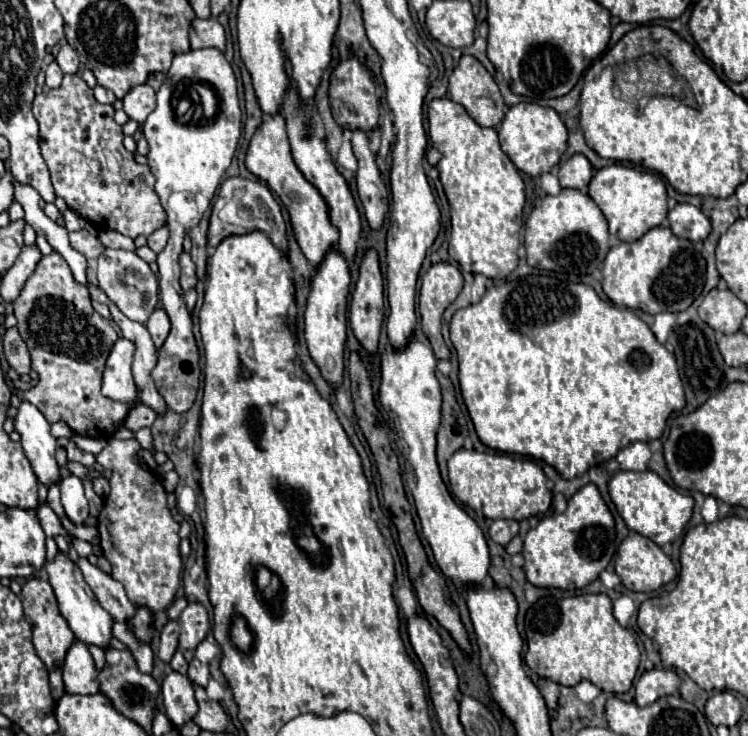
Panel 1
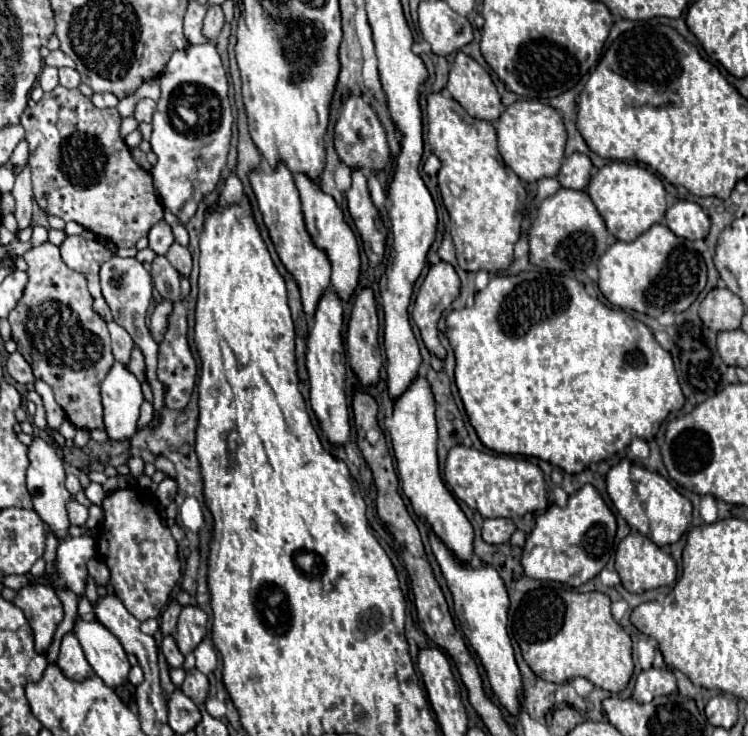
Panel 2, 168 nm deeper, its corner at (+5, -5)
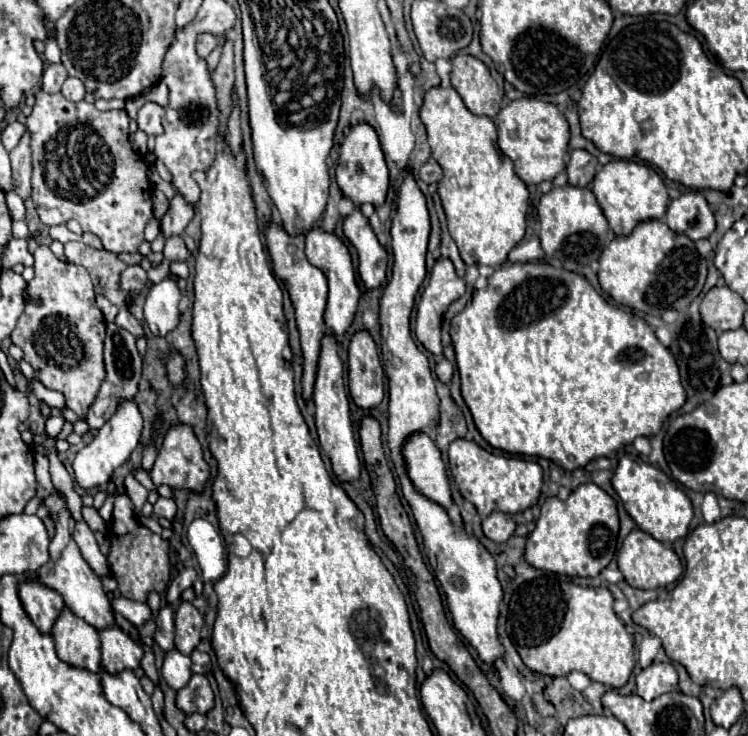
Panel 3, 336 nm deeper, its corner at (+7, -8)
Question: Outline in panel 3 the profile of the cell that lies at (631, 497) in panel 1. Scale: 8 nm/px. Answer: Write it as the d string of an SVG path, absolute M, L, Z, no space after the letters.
M623 456L613 474L613 488L619 494L625 510L631 514L635 524L651 534L659 542L675 542L677 538L687 536L689 524L693 520L693 504L687 494L659 468L653 468L649 462Z

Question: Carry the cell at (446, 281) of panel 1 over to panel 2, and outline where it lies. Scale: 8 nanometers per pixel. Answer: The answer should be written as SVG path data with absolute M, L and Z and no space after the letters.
M439 261L437 265L431 265L415 297L415 305L411 313L413 321L417 323L421 331L421 339L429 349L429 353L437 355L439 359L445 359L445 349L437 337L437 321L445 311L445 307L449 307L457 299L459 285L461 283L453 265Z

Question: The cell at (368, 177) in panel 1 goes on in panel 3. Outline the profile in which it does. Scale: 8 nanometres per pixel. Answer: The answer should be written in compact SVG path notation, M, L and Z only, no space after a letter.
M361 210L345 218L343 222L345 238L355 246L359 260L359 276L367 290L379 288L387 278L387 252L375 238L369 222L363 218Z

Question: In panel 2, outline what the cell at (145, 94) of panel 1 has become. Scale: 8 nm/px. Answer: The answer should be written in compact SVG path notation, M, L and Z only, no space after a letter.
M141 99L135 107L135 113L133 117L137 121L145 121L145 123L151 123L151 117L153 117L153 111L155 111L155 101L153 99Z

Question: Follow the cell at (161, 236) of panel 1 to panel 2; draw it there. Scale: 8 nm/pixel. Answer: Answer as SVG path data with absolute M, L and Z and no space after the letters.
M159 221L157 225L151 227L151 231L149 231L149 249L155 255L165 255L173 241L175 241L175 237L173 237L173 233L171 233L171 229L165 221Z

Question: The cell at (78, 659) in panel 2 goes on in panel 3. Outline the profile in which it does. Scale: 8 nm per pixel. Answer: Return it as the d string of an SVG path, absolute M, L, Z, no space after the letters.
M69 608L57 616L51 636L55 640L57 656L77 668L99 672L101 668L101 642L99 632L83 618L75 616Z

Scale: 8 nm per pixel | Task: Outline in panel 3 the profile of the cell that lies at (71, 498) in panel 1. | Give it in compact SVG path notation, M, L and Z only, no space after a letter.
M77 522L75 526L75 532L73 532L73 538L83 554L83 558L87 560L87 564L91 566L91 570L99 576L105 576L109 574L109 566L107 566L107 558L101 554L99 550L99 544L93 536L93 532L89 530L89 526L85 522Z

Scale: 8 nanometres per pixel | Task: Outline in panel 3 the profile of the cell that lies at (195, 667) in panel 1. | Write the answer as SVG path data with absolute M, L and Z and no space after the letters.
M193 674L189 684L177 692L177 708L183 714L207 714L213 708L215 696L205 674Z

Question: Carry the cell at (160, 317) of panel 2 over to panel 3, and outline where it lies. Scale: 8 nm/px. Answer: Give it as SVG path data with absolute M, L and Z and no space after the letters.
M171 278L151 284L145 300L145 322L155 336L167 336L179 326L181 296L177 282Z

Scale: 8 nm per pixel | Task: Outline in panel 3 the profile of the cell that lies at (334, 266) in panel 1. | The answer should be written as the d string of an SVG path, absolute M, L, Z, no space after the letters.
M325 334L323 344L321 344L321 358L319 358L319 368L317 368L313 402L315 402L315 426L319 434L319 444L331 460L337 480L339 482L357 482L361 474L361 462L359 462L357 444L353 436L349 398L345 394L345 384L343 384L343 364L337 356L337 340L329 334Z

